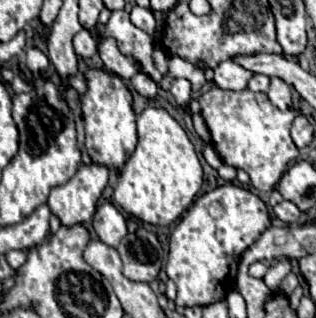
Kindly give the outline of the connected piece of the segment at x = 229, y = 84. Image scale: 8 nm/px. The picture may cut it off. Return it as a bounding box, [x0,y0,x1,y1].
[213,60,253,90]

